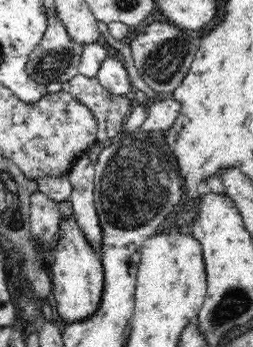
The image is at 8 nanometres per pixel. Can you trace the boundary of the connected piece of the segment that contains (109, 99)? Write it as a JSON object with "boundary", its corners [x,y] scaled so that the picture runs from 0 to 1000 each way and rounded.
{"boundary":[[[320,210],[237,245],[356,311],[387,357],[383,409],[423,412],[494,369],[498,343],[522,323],[518,294],[494,274],[431,265],[379,222]]]}

